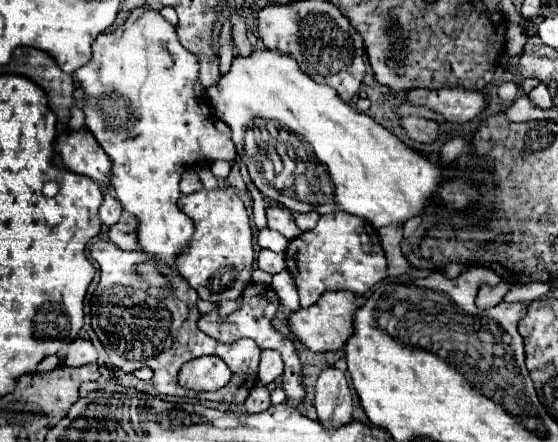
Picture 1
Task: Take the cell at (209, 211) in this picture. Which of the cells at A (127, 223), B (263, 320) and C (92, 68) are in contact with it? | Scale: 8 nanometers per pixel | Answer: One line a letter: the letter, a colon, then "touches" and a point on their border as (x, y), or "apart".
A: apart
B: touches (243, 291)
C: touches (193, 227)

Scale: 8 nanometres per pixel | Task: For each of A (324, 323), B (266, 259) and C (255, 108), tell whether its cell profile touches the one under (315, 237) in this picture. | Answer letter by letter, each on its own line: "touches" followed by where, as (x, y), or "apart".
A: touches (334, 291)
B: touches (285, 261)
C: touches (348, 213)

